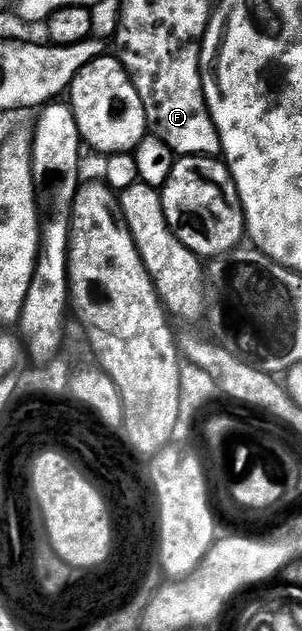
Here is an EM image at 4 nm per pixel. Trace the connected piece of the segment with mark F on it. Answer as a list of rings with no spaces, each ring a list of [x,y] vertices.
[[[120,60],[127,70],[135,90],[139,90],[139,98],[143,102],[145,122],[148,131],[159,137],[178,157],[182,156],[207,156],[220,157],[221,139],[217,133],[217,127],[213,121],[213,115],[209,113],[209,107],[205,101],[205,91],[201,89],[201,60]]]

